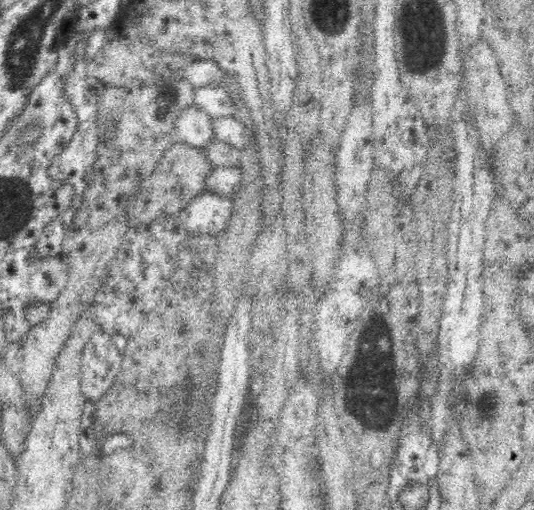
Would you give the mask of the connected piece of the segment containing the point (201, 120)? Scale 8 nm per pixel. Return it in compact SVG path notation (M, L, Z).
M188 108L178 116L176 140L196 146L196 148L202 148L214 140L214 136L212 120L206 112L202 112L198 108Z

